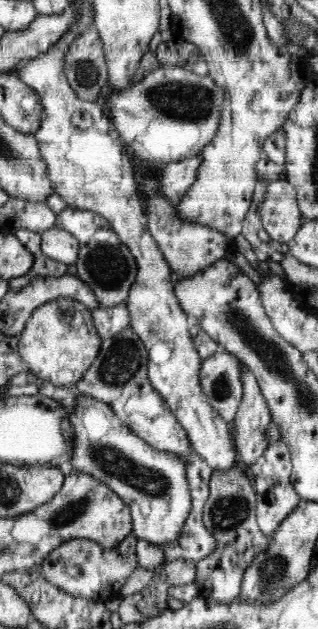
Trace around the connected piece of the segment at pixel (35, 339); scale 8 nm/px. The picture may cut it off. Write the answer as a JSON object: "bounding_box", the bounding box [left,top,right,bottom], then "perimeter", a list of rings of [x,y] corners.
{"bounding_box":[17,297,101,388],"perimeter":[[[61,297],[37,308],[32,316],[17,336],[18,351],[29,367],[28,372],[37,381],[60,388],[75,388],[101,348],[101,337],[94,327],[92,311],[78,301]]]}

